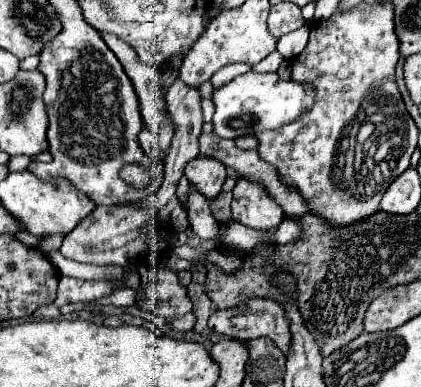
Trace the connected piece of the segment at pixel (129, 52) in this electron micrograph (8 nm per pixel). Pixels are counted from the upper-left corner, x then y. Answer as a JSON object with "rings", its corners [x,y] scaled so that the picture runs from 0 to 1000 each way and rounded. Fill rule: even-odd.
{"rings":[[[238,83],[238,93],[252,109],[252,119],[276,140],[285,165],[295,171],[295,186],[314,207],[318,233],[323,233],[328,258],[333,258],[333,289],[337,289],[337,310],[342,310],[347,331],[371,341],[375,320],[394,305],[385,295],[385,279],[380,279],[380,274],[390,274],[380,186],[366,171],[337,165],[323,150],[323,134],[295,103],[276,98],[276,88],[266,93],[257,83]],[[371,186],[375,186],[375,212],[371,212]]]}

